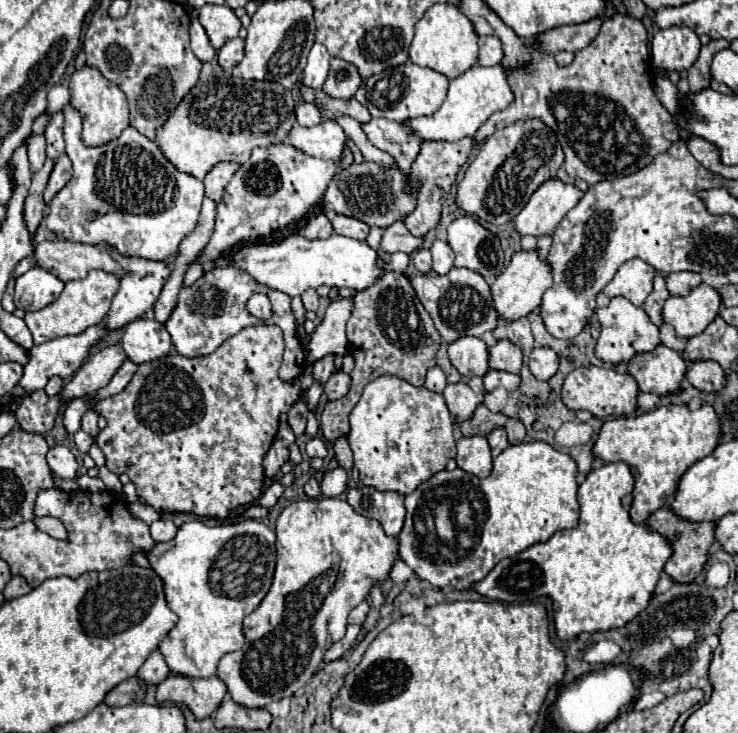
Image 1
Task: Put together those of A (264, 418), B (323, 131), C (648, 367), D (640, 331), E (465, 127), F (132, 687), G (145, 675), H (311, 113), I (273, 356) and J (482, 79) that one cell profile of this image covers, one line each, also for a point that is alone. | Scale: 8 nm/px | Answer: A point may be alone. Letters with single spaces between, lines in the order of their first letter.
A I
B
C
D
E J
F
G
H

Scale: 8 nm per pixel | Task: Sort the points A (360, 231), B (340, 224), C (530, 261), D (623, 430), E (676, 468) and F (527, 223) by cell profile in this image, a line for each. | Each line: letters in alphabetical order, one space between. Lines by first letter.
A B
C
D E
F

